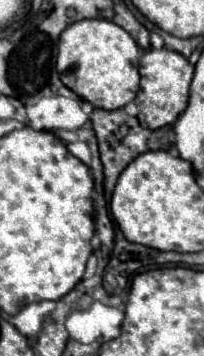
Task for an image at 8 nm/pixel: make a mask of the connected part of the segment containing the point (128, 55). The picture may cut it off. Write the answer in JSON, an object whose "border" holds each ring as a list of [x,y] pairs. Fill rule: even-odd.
{"border":[[[82,19],[68,25],[60,35],[56,69],[68,89],[98,109],[120,109],[138,93],[138,45],[122,27],[106,19]]]}

